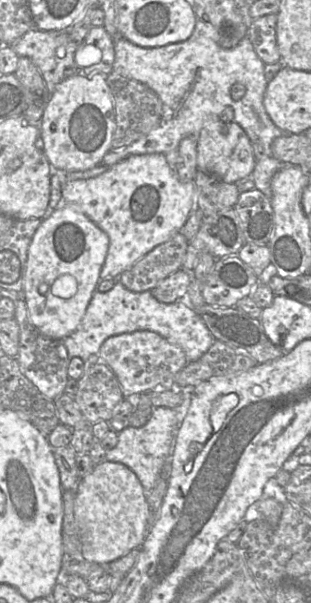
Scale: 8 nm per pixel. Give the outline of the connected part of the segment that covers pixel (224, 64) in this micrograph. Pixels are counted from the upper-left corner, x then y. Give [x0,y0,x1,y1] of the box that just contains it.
[48,18,291,212]

